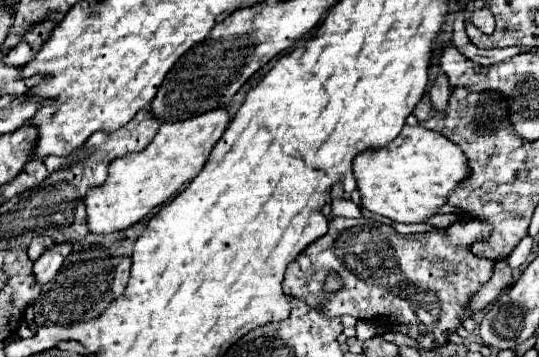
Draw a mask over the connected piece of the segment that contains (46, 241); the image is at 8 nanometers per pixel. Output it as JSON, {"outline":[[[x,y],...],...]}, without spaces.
{"outline":[[[35,237],[35,241],[31,241],[31,249],[29,249],[29,257],[31,261],[37,261],[47,249],[53,249],[55,241],[51,237]]]}

